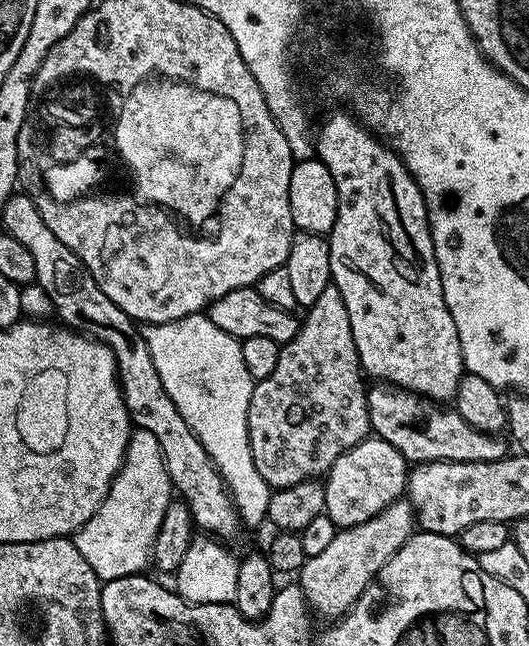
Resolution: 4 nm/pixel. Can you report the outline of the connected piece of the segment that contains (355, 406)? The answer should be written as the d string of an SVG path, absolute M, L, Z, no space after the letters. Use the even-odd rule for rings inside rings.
M328 284L314 301L314 306L310 306L303 315L300 329L280 344L274 372L265 380L255 381L250 398L248 437L254 466L258 466L258 474L262 474L273 490L323 477L334 462L338 462L341 454L370 436L365 377L354 346L354 334L350 330L350 314L346 314L346 302L342 302L338 286Z

